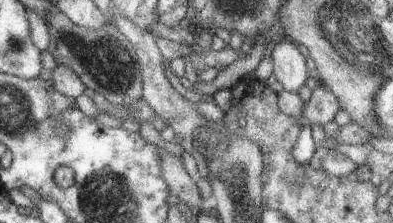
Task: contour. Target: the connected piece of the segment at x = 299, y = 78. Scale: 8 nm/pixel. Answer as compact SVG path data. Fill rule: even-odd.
M287 37L279 39L270 52L272 74L283 89L297 92L307 76L305 59L297 49L297 44Z

